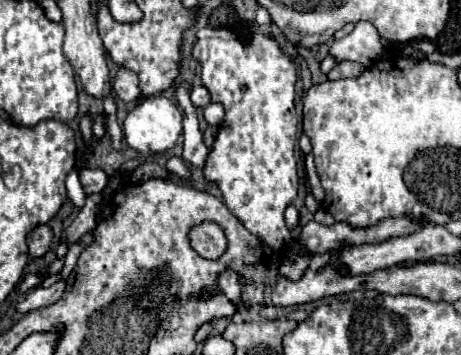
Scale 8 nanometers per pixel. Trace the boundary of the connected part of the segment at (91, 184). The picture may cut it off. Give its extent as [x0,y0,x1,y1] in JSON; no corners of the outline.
[78,168,108,194]

